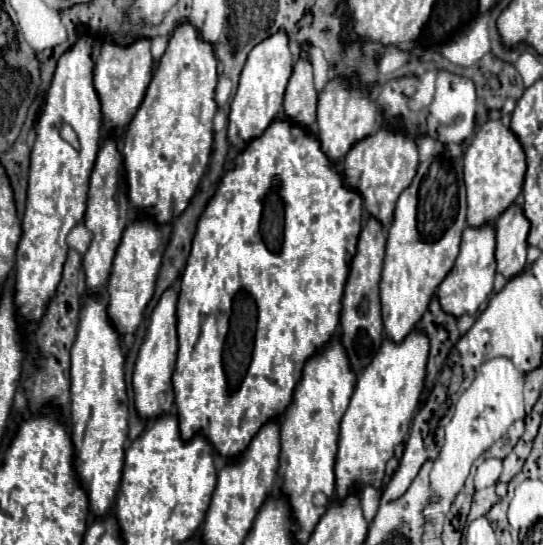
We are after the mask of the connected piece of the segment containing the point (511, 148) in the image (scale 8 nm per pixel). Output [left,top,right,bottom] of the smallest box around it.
[465,120,525,226]

